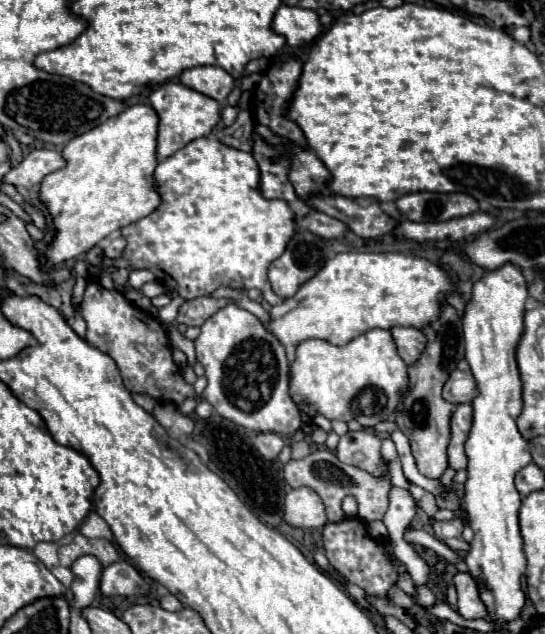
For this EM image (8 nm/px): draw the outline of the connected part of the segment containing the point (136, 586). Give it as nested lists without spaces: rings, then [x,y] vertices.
[[[114,562],[102,572],[100,592],[102,596],[138,596],[148,592],[148,584],[128,562]]]

